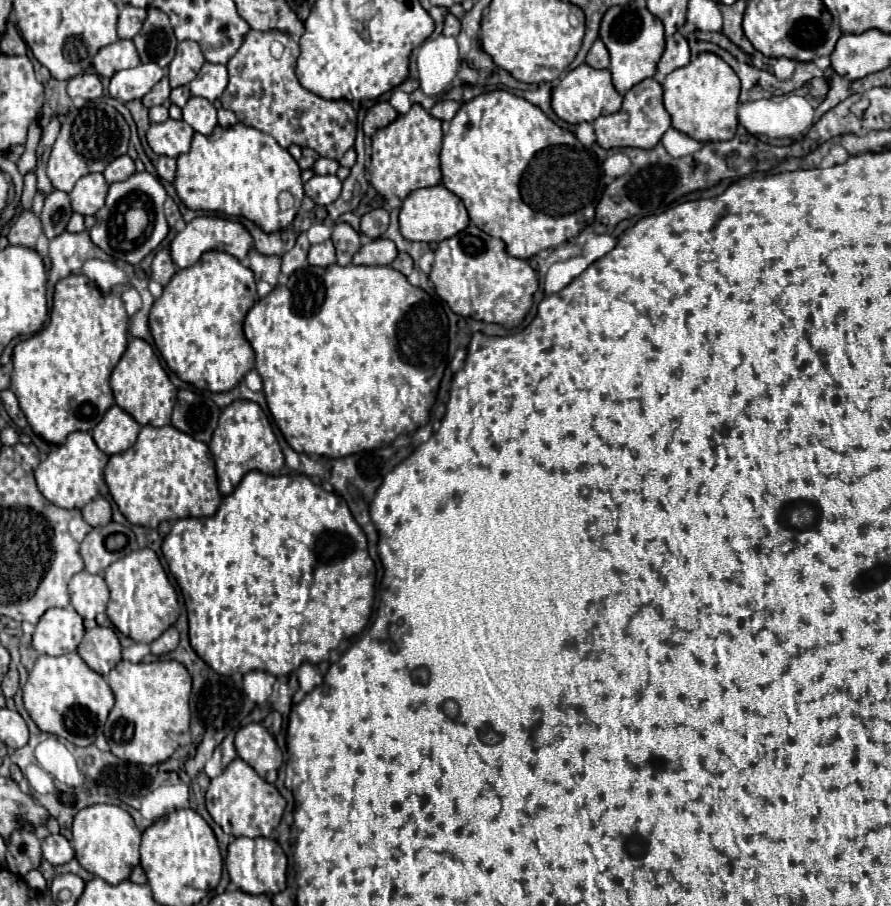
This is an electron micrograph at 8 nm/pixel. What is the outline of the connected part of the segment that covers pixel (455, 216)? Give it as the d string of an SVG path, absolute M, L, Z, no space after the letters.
M437 184L437 186L431 186L431 188L413 190L403 200L401 214L399 214L399 224L401 224L401 234L407 240L441 242L441 240L451 238L457 232L465 230L465 226L469 224L469 214L467 214L467 210L465 210L465 206L463 206L459 196L455 196L443 184Z

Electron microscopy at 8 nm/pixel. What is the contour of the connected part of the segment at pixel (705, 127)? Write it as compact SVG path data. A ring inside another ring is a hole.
M703 52L687 66L673 70L665 82L665 110L671 116L673 128L699 142L723 142L737 132L737 106L739 106L740 80L733 68L717 54Z

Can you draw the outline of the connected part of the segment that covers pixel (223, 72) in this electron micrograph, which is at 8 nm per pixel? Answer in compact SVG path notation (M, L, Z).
M205 62L199 74L191 80L189 88L193 96L201 96L207 100L217 100L227 86L227 68L223 64Z

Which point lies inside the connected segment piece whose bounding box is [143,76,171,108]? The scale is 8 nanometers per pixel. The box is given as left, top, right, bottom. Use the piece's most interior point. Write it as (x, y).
(159, 94)

